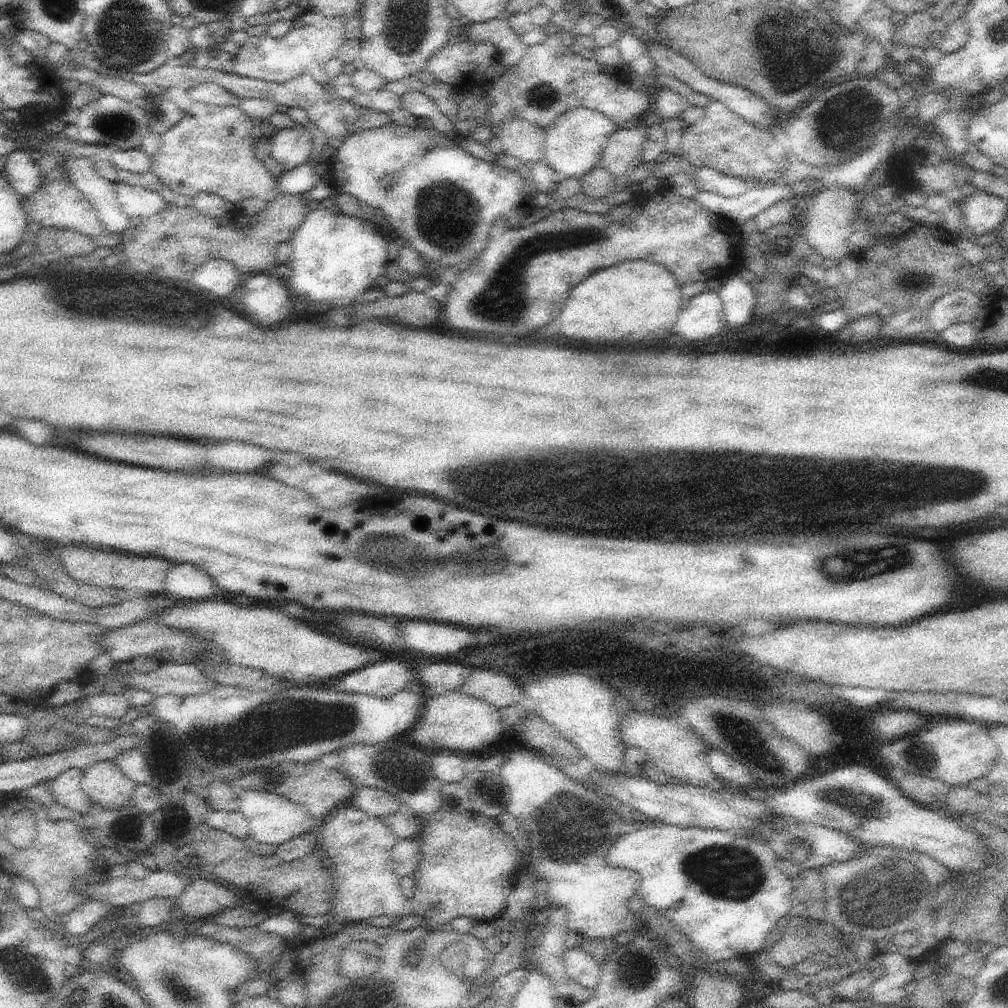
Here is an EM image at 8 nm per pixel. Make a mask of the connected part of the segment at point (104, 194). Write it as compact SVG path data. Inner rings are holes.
M67 158L65 170L73 186L87 198L87 202L95 208L99 222L103 222L103 228L111 234L123 234L127 228L131 228L131 220L123 214L115 184L107 182L105 178L97 176L93 172L93 158Z

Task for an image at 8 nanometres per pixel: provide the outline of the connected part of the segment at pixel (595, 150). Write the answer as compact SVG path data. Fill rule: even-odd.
M589 108L565 110L545 130L547 136L545 136L543 162L547 166L551 166L555 172L563 172L565 176L585 176L589 170L599 166L607 140L615 130L617 130L617 126L605 114L601 114L597 110L589 110Z

